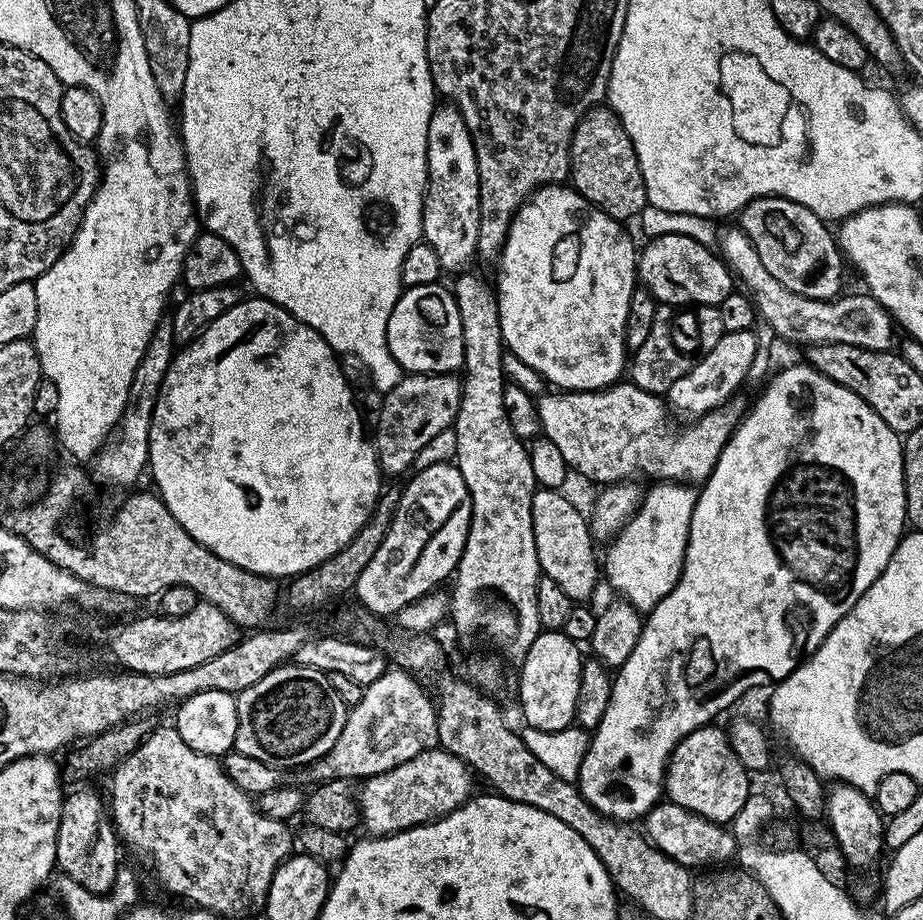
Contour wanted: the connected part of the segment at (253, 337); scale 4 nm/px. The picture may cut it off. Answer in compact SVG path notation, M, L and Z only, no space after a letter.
M241 299L240 303L226 310L222 318L214 318L214 322L210 322L210 326L206 326L196 339L183 345L173 355L150 422L147 467L150 474L152 472L153 482L156 483L155 491L170 510L170 514L174 514L174 518L178 518L178 522L190 534L190 538L218 554L218 558L234 566L242 566L242 570L250 570L259 576L295 578L338 554L363 528L375 510L376 500L381 496L382 473L373 441L369 433L368 436L364 433L358 396L352 393L352 388L336 361L339 360L337 353L332 351L322 334L318 334L318 330L306 326L287 310L279 308L274 301L251 299Z

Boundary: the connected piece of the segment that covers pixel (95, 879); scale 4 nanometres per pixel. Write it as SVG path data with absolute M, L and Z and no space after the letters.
M92 790L69 791L65 795L55 844L57 869L62 870L72 884L82 886L85 893L94 896L107 895L112 891L120 869L120 840L105 808L105 801L103 804Z

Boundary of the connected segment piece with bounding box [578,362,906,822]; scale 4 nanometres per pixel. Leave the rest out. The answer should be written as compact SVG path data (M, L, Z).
M807 362L792 364L774 376L763 385L764 393L753 402L752 409L743 413L714 470L703 481L694 514L690 518L688 545L678 582L674 590L670 590L670 594L666 594L666 598L662 598L662 602L647 613L638 646L634 646L634 654L630 654L630 658L626 658L624 665L615 673L610 706L606 706L602 722L591 733L588 752L581 764L578 787L586 802L611 820L636 822L659 804L664 792L664 774L676 743L686 738L686 734L713 723L719 712L726 711L751 688L785 680L805 658L815 652L832 627L855 606L858 598L870 590L882 570L886 570L894 550L900 545L900 537L905 535L904 446L901 433L890 430L890 426L886 426L886 422L882 422L882 418L878 418L878 414L874 414L874 410L870 410L870 406L862 402L854 390L838 386L838 382L826 378L826 374L814 370Z

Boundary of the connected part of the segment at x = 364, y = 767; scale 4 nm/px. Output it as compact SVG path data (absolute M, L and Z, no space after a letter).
M392 666L382 674L382 678L378 678L378 682L370 682L366 685L359 702L349 707L346 726L342 726L342 734L338 734L338 742L334 742L332 749L321 760L315 760L313 764L305 764L299 769L298 775L301 780L299 783L315 786L326 780L360 782L374 774L394 770L394 766L407 766L410 758L437 747L436 706L433 697L429 693L427 696L420 684L423 683L411 672L404 672L401 668Z

